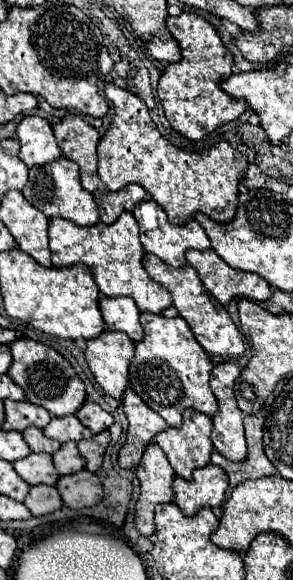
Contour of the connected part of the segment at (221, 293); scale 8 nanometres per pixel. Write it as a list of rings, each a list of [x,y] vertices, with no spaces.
[[[188,250],[186,260],[198,272],[206,290],[220,304],[228,304],[232,298],[262,302],[272,296],[272,288],[258,274],[230,268],[214,250]]]

